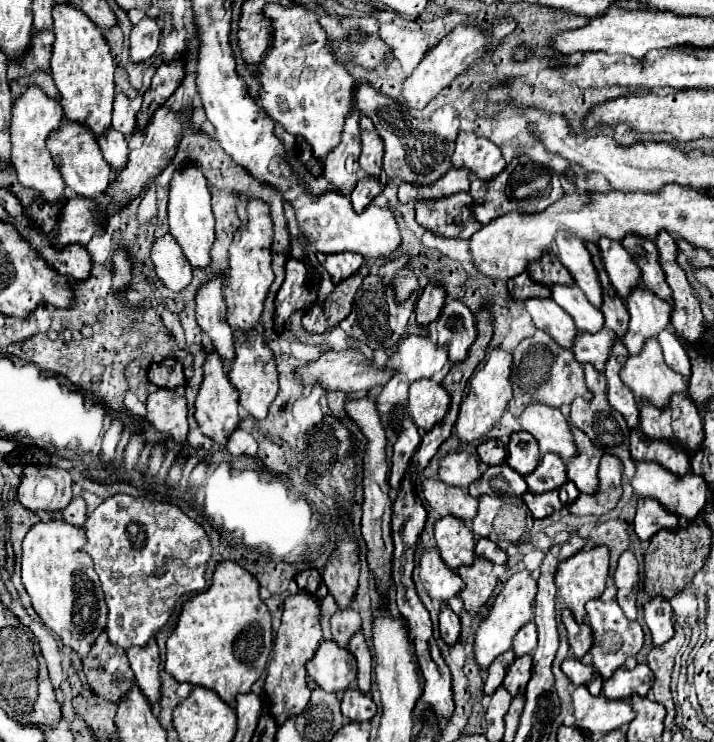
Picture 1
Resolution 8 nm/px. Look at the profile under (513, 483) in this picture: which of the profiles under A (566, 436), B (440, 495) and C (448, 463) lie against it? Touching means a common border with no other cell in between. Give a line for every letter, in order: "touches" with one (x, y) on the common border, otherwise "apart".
A: apart
B: touches (471, 495)
C: touches (476, 481)

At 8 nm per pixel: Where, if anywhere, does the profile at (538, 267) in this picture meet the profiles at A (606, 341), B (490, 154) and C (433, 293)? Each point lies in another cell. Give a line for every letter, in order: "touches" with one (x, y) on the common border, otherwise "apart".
A: apart
B: apart
C: apart

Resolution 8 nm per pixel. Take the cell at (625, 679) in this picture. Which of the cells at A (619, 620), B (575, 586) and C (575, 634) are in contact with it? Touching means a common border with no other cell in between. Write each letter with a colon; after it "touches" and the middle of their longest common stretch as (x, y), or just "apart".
A: touches (613, 672)
B: apart
C: apart

